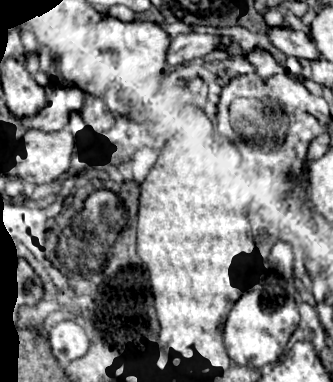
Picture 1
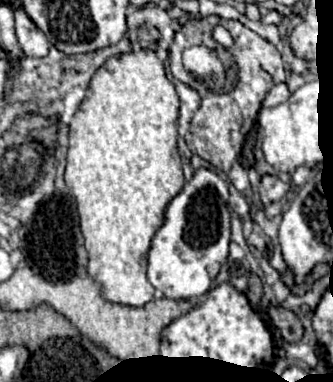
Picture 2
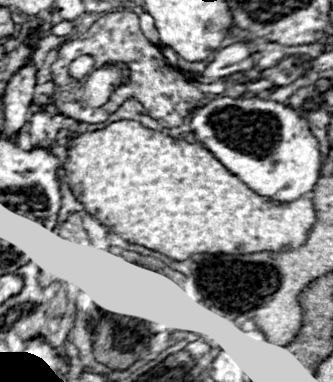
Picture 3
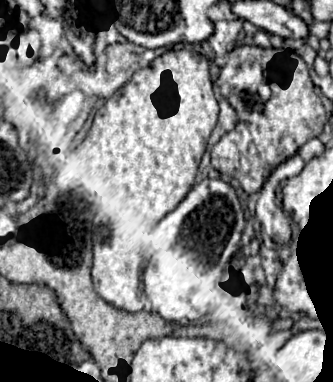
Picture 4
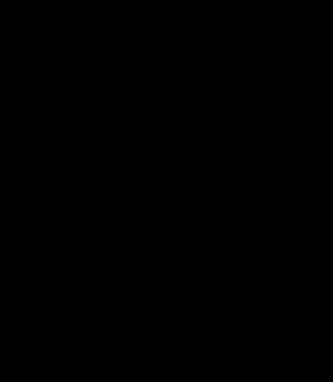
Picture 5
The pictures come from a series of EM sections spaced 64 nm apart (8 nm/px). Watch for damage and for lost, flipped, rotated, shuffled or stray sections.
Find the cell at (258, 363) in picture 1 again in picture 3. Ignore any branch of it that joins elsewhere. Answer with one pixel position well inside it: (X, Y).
(272, 153)

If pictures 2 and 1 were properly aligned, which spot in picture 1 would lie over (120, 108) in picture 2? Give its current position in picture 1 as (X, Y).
(187, 178)

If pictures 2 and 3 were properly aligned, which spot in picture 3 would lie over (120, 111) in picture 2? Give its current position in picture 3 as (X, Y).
(126, 184)

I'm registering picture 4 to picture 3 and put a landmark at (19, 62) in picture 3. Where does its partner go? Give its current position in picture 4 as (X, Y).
(291, 17)

